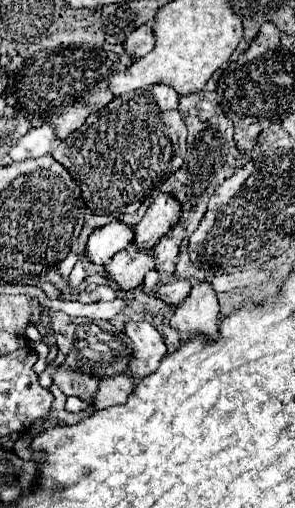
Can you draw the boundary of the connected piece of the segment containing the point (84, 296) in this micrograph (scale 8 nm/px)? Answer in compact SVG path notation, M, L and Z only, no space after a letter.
M99 285L95 291L87 293L87 291L81 291L77 301L79 303L97 303L97 301L113 301L117 297L117 289L109 287L109 285Z

